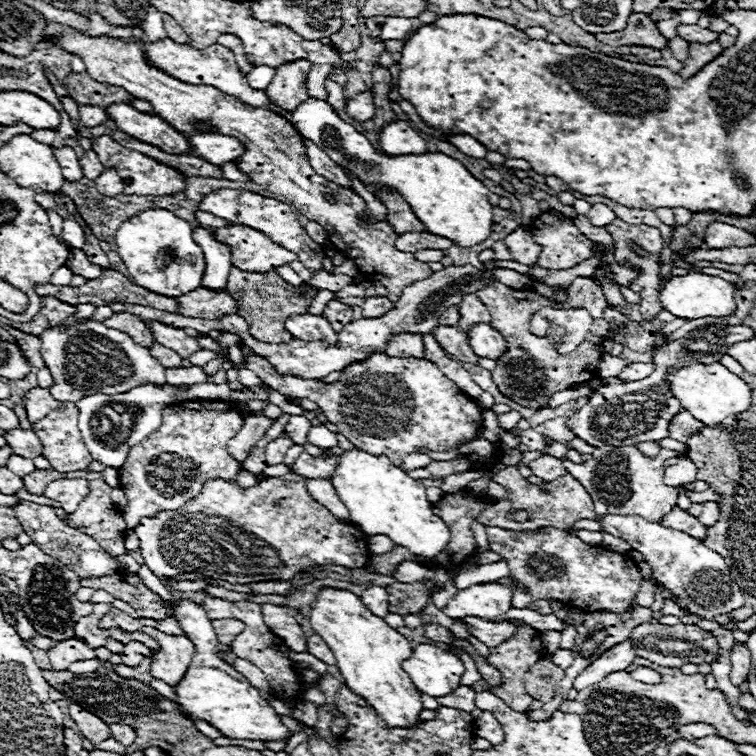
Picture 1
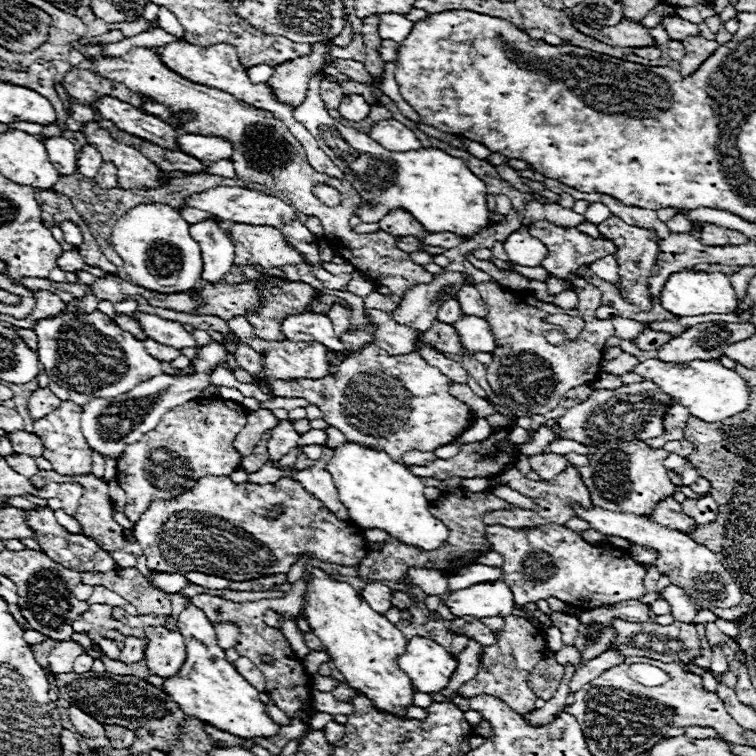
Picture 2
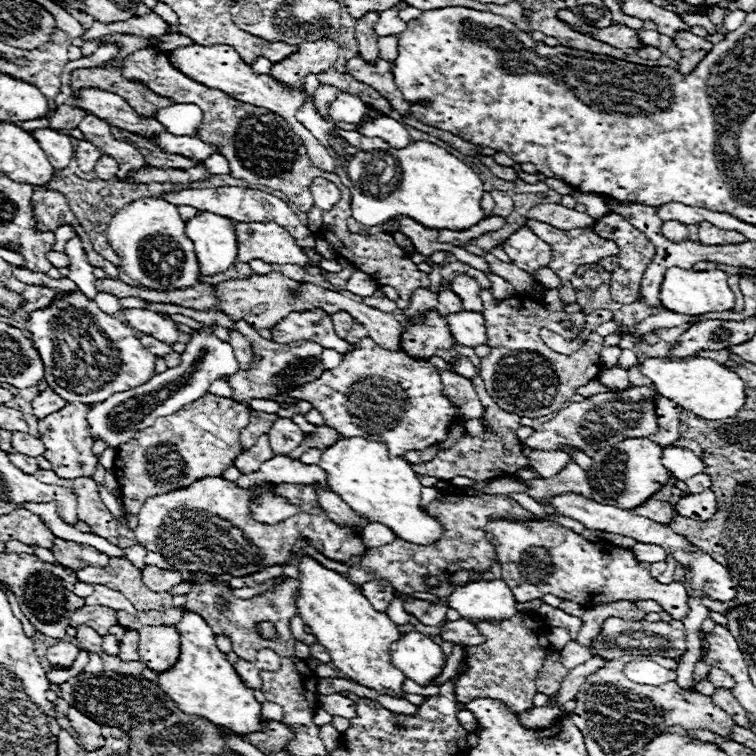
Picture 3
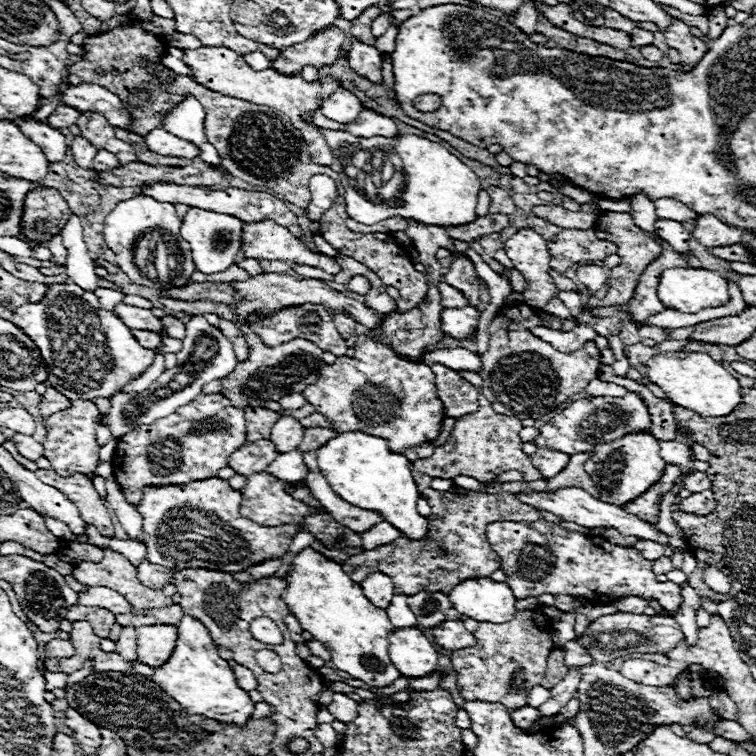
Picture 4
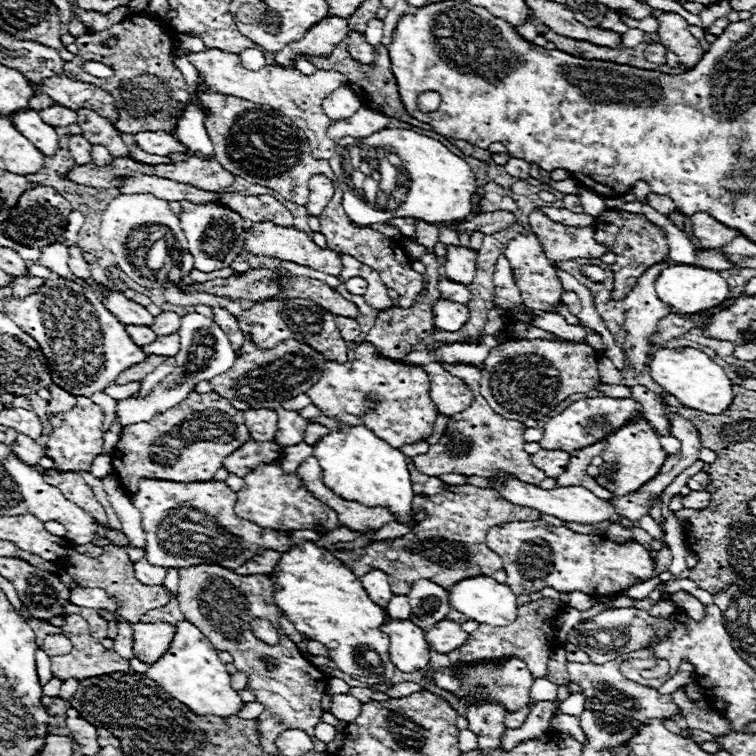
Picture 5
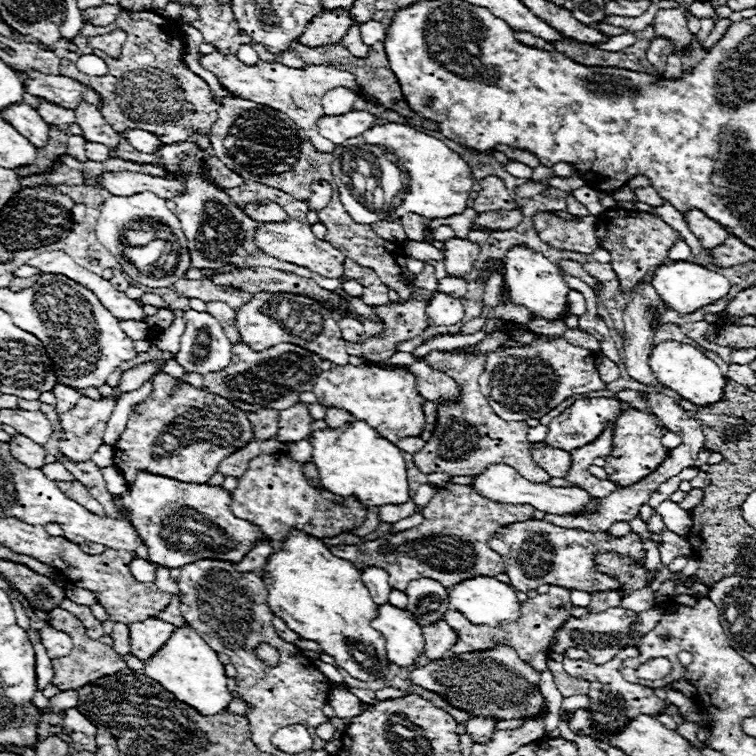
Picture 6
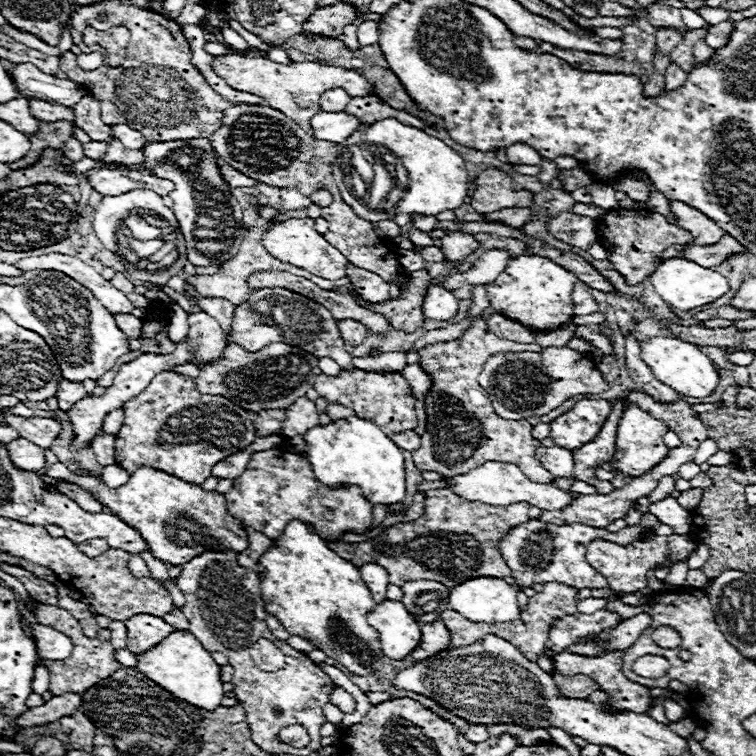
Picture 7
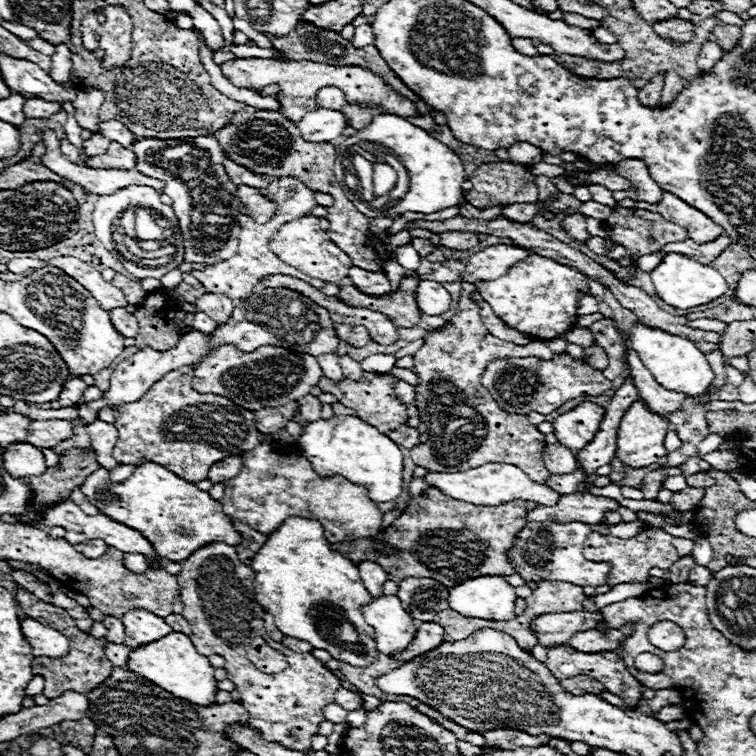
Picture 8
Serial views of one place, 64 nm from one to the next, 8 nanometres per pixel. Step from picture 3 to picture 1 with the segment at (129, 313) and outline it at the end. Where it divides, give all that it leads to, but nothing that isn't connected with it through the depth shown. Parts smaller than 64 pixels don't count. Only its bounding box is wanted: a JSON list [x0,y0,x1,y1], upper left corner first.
[148,322,200,360]

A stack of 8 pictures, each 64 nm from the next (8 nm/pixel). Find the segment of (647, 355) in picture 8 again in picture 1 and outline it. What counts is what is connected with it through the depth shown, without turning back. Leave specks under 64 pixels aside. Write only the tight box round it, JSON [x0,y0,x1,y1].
[618,362,752,426]

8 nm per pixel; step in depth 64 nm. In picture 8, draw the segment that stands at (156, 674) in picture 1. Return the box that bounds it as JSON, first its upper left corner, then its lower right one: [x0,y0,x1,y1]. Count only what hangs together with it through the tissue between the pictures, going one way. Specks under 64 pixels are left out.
[122,610,172,648]

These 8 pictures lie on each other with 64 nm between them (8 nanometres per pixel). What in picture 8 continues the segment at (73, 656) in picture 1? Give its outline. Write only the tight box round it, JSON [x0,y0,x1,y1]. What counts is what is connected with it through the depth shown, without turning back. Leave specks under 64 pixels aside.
[20,618,70,656]

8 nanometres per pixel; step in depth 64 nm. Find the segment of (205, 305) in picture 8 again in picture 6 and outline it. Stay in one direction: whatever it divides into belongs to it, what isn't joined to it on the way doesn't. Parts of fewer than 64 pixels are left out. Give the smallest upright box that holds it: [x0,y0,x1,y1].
[206,302,242,344]

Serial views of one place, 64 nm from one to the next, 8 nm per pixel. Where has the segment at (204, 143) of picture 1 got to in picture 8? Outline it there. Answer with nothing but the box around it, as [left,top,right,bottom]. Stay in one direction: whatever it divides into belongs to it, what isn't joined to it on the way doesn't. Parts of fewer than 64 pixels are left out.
[100,120,136,148]

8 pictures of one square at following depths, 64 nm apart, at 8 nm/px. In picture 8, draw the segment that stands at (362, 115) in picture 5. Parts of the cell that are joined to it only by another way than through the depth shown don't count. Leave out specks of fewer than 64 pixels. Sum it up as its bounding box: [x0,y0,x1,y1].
[296,108,348,142]

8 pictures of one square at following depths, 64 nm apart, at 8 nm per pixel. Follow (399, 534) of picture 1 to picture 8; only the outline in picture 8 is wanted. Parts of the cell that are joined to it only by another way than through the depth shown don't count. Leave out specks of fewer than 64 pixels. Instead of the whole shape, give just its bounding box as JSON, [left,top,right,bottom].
[298,416,402,502]

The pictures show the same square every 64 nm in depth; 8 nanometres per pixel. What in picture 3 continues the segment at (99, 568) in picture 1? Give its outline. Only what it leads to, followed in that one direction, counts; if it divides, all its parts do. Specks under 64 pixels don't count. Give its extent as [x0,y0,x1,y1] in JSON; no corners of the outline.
[50,538,110,570]

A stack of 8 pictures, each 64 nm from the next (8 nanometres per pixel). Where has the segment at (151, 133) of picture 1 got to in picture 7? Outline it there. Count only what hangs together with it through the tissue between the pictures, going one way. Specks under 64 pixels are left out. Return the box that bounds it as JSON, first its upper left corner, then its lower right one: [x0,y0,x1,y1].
[10,64,88,108]

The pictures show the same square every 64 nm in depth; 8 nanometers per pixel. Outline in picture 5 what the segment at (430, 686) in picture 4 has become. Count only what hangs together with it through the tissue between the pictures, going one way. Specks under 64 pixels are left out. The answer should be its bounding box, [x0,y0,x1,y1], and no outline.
[386,682,424,698]

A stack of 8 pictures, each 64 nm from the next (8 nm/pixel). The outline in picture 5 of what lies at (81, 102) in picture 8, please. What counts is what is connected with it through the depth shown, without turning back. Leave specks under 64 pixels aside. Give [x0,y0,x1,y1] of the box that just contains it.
[76,108,130,158]

